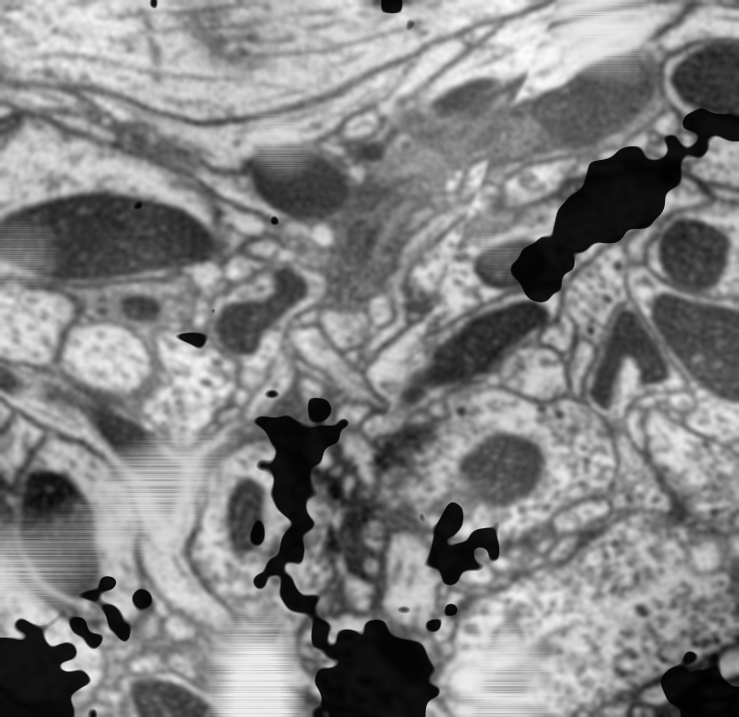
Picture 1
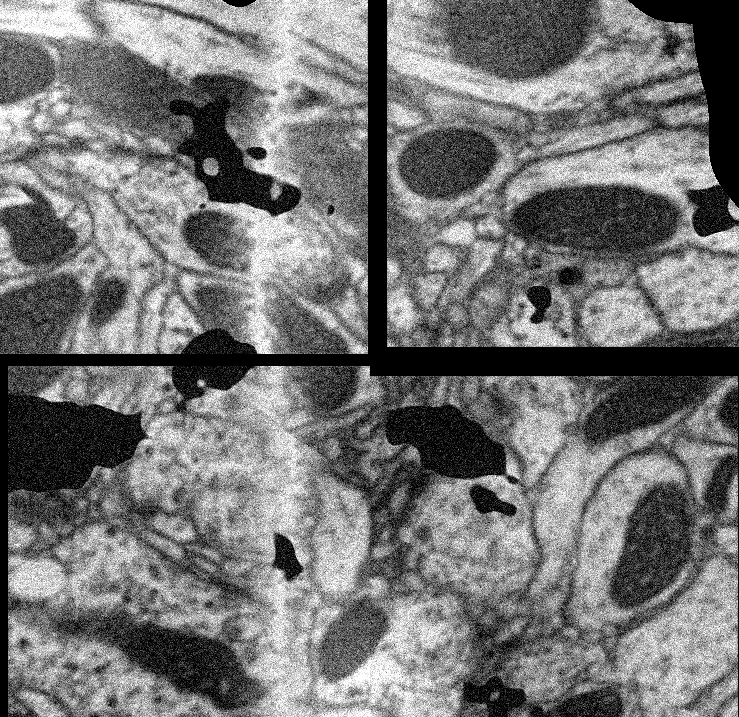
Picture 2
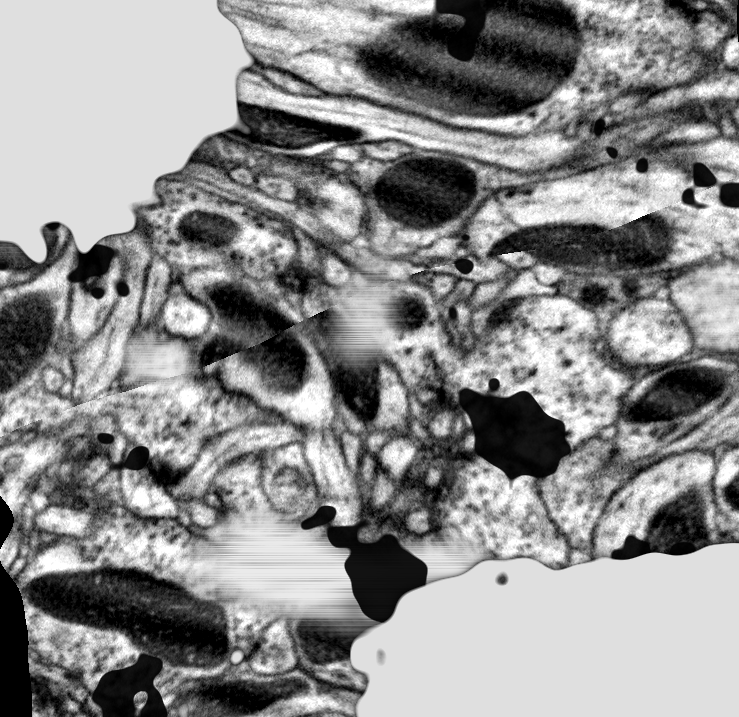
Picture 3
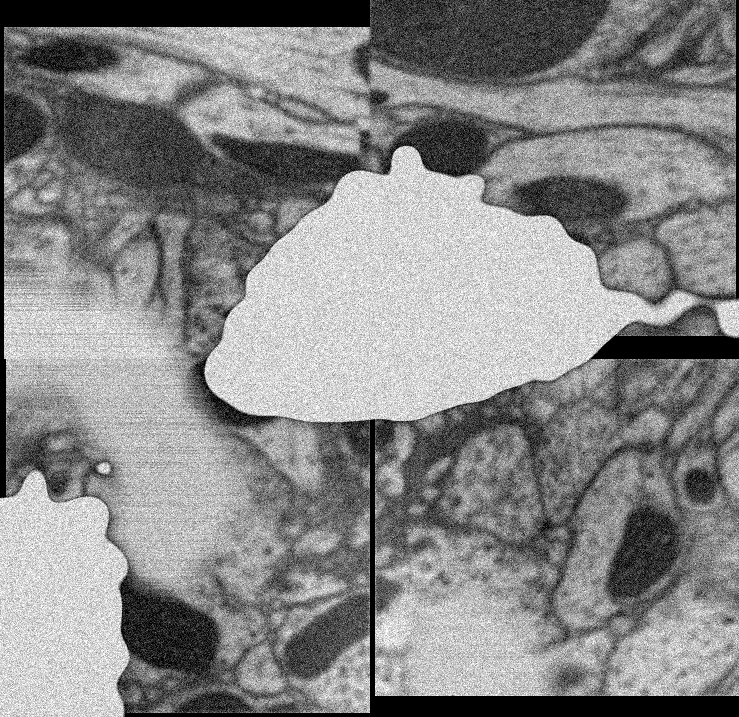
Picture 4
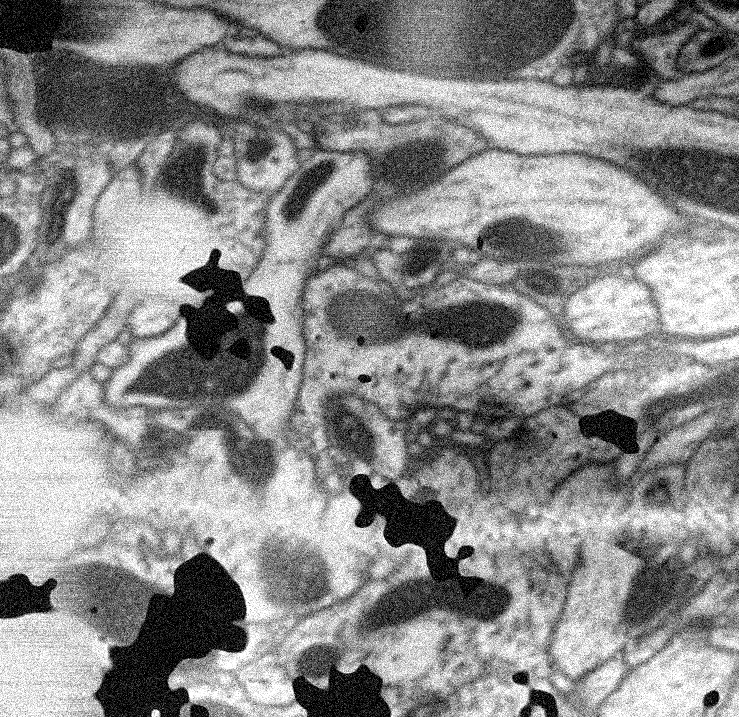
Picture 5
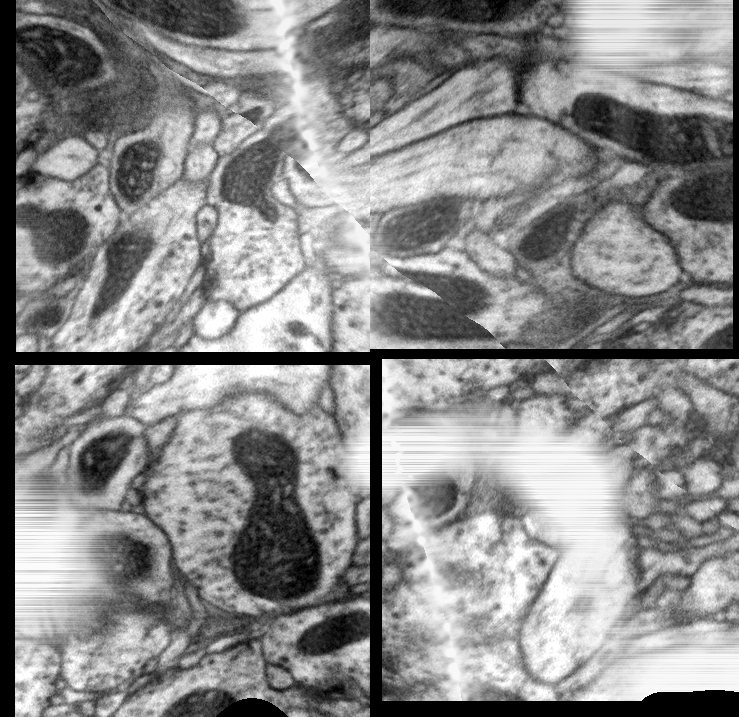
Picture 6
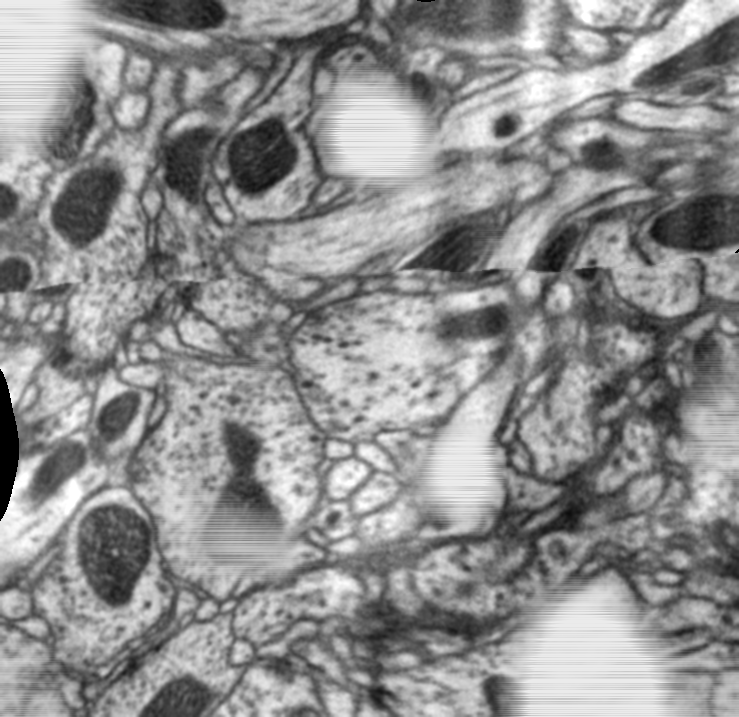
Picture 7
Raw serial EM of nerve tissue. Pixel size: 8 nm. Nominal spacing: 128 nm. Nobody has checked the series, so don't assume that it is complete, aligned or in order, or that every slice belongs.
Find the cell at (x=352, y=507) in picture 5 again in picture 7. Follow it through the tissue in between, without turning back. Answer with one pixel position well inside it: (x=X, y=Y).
(x=348, y=474)

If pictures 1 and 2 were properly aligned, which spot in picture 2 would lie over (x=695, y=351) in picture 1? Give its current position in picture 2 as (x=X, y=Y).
(x=46, y=326)

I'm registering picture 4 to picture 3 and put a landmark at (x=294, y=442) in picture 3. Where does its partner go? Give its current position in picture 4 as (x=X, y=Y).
(x=268, y=465)

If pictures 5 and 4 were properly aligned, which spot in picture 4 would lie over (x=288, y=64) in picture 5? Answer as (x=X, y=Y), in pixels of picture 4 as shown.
(x=327, y=123)

